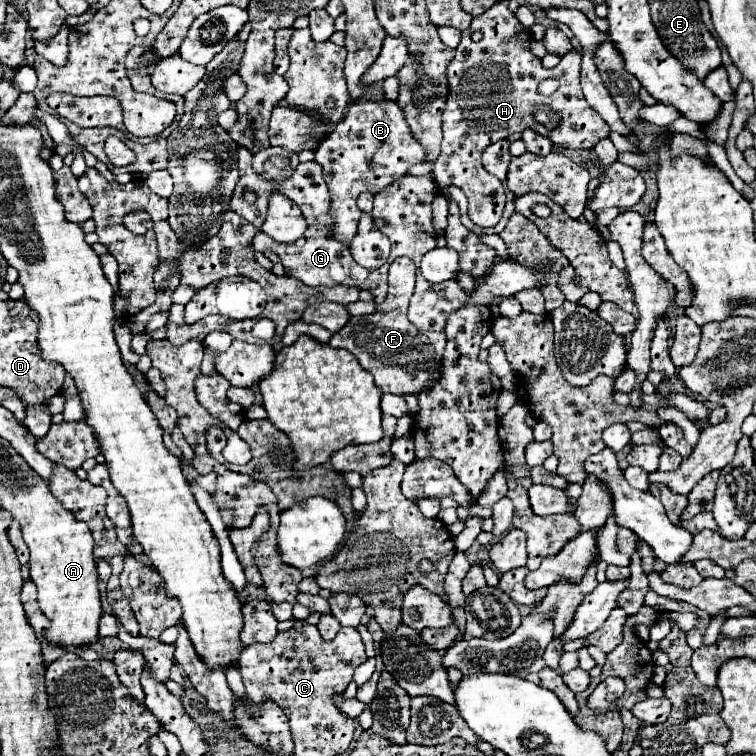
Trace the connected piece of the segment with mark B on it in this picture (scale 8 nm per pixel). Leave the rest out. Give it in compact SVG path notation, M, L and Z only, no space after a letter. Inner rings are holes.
M358 100L348 106L342 122L338 122L326 142L318 146L314 160L324 168L324 180L330 192L328 216L334 220L332 238L350 246L362 214L356 206L358 194L378 194L382 188L406 176L412 164L426 160L426 150L418 138L414 138L402 108L396 106L396 102Z

